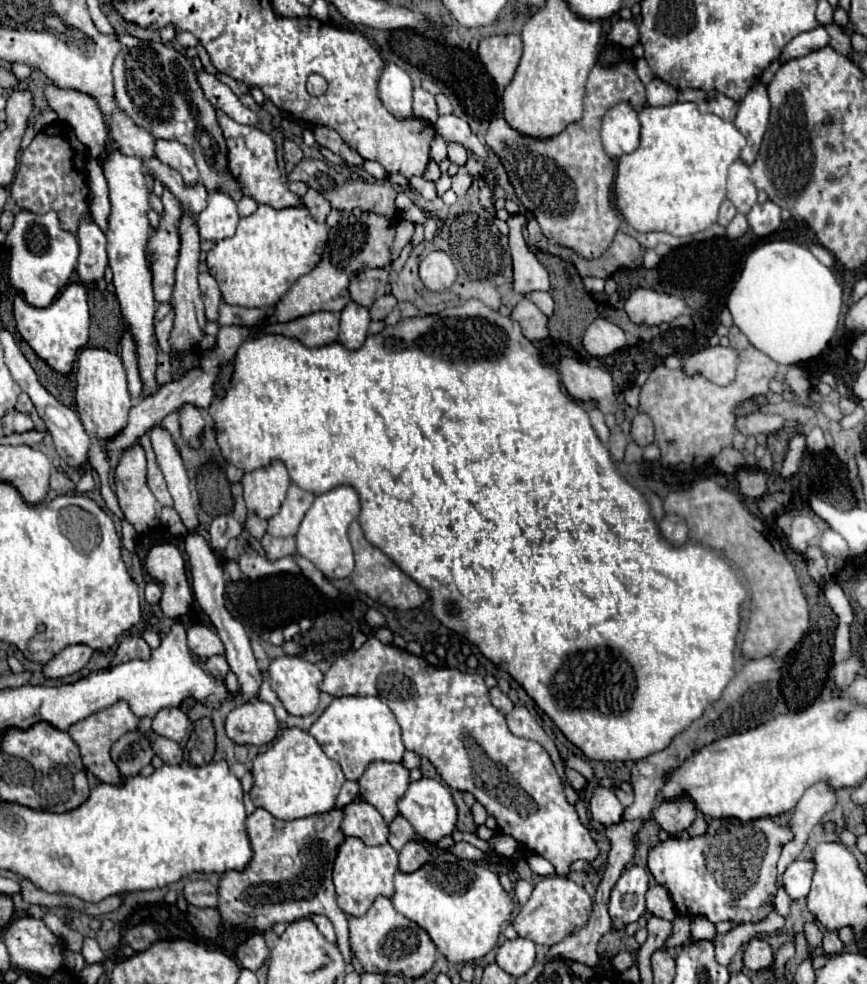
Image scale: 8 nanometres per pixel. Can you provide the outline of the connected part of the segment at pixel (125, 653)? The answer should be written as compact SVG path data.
M128 635L120 641L112 665L124 663L124 661L130 661L130 659L148 659L148 657L150 657L148 643L138 635Z

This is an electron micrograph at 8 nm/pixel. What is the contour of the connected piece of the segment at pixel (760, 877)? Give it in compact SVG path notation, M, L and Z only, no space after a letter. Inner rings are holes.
M764 817L764 819L752 819L752 821L740 821L740 819L710 819L710 829L708 833L700 835L700 837L690 837L690 839L666 839L666 841L660 841L648 855L648 869L650 873L654 875L654 879L664 885L668 891L670 891L670 897L676 905L676 913L680 915L704 915L708 917L710 921L718 923L718 921L726 921L730 919L732 923L740 925L740 923L748 923L748 921L758 921L758 919L764 919L772 909L770 909L770 901L776 893L776 863L778 863L778 857L780 857L780 851L782 851L782 843L790 841L790 829L788 827L782 827L782 825L776 825L774 821L770 821L770 817Z

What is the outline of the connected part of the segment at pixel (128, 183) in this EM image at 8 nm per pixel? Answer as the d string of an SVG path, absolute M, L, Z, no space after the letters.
M108 149L106 159L100 161L108 187L110 187L110 227L108 227L108 259L114 271L114 287L116 297L122 307L124 321L128 323L136 345L138 345L138 365L144 383L144 393L154 393L158 383L154 379L156 371L156 349L154 349L154 293L152 293L152 275L146 261L146 239L150 237L150 223L146 217L148 205L148 187L146 177L142 173L142 161L136 157L126 157L116 149Z

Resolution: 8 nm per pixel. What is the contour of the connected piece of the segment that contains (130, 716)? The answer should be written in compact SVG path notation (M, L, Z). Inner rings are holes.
M122 701L122 703L116 703L116 705L108 707L106 711L98 711L98 713L94 713L94 715L90 715L90 717L86 717L86 719L74 723L74 725L68 729L68 733L70 733L72 739L74 739L74 743L76 743L78 749L80 749L84 767L86 767L92 775L96 775L102 783L112 783L112 785L114 785L114 783L120 783L120 781L122 781L122 775L118 773L118 767L116 767L114 761L110 759L110 747L112 747L112 743L114 743L116 739L120 739L124 733L134 731L134 729L138 727L138 721L140 721L140 719L130 711L128 703Z

